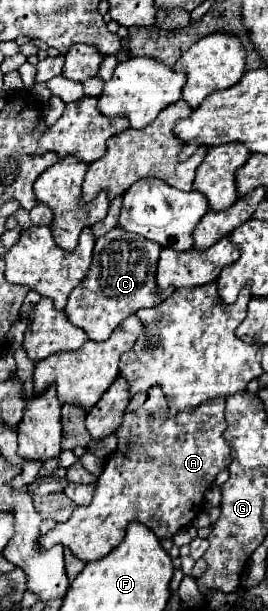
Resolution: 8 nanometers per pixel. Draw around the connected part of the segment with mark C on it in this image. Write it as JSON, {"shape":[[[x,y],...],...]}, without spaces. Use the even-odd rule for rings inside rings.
{"shape":[[[115,226],[107,234],[99,236],[95,240],[93,262],[89,266],[87,276],[69,294],[69,300],[65,306],[65,314],[69,322],[83,328],[89,340],[103,342],[127,316],[135,314],[141,308],[153,308],[159,302],[167,300],[175,292],[175,288],[171,286],[171,288],[159,290],[155,282],[161,250],[163,248],[157,242],[151,242],[139,234],[121,230],[121,226]]]}

